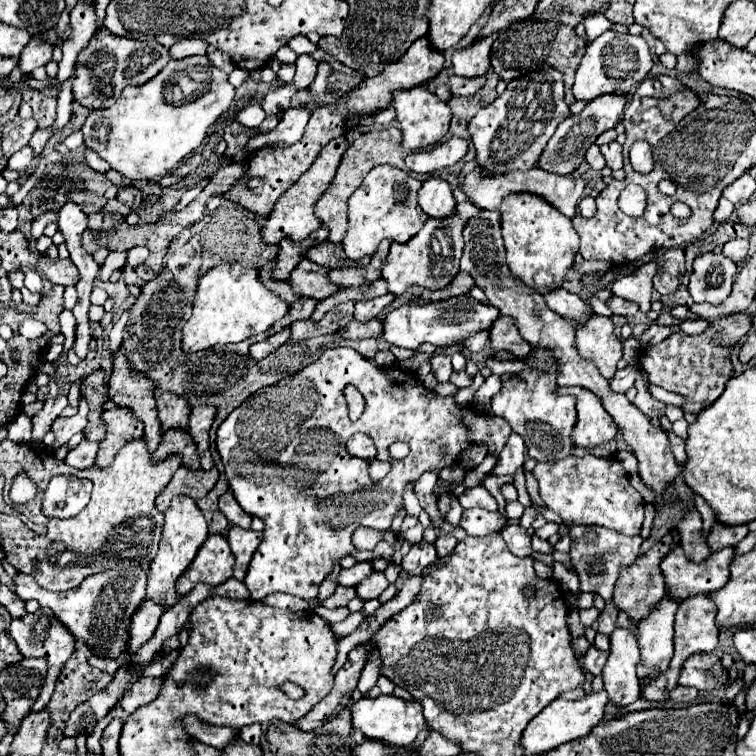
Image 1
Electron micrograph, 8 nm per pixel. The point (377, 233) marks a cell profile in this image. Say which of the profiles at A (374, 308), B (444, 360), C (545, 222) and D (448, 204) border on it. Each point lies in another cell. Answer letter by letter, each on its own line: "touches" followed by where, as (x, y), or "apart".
A: apart
B: apart
C: apart
D: touches (418, 202)

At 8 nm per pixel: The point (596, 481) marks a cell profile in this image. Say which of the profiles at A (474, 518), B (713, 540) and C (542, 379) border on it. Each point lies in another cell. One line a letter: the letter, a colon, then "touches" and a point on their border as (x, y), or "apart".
A: apart
B: apart
C: touches (553, 462)

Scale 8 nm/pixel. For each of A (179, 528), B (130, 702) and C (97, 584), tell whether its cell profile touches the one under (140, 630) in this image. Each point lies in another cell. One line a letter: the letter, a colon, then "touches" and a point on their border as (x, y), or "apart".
A: touches (155, 603)
B: apart
C: touches (130, 623)

